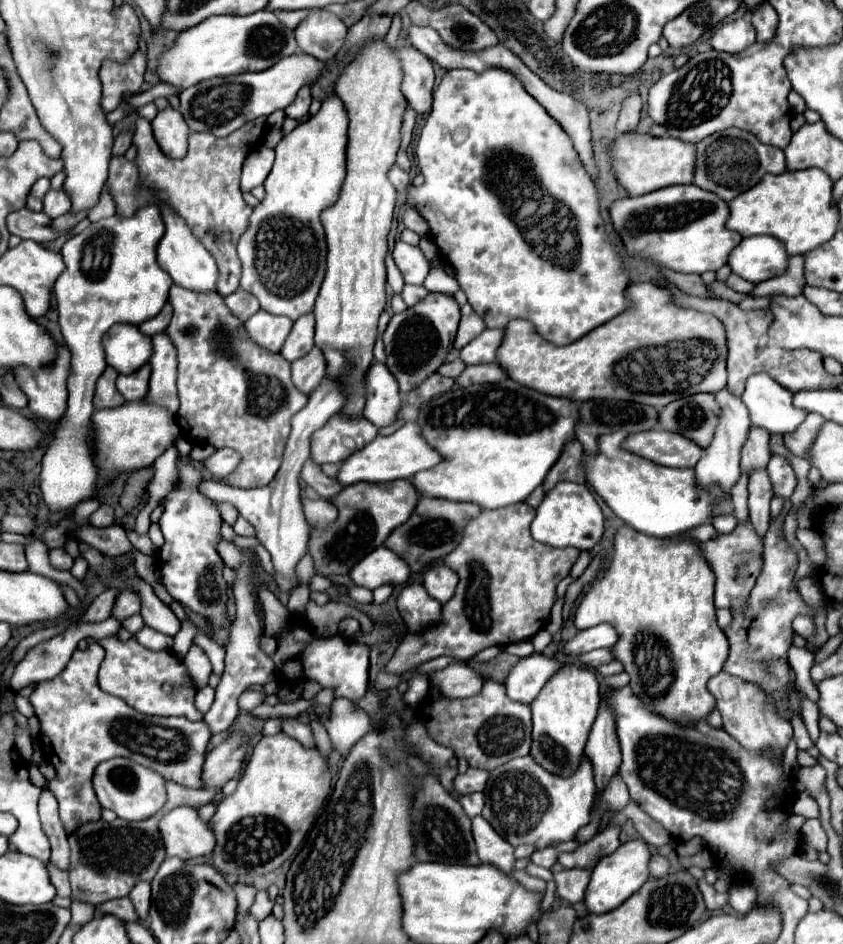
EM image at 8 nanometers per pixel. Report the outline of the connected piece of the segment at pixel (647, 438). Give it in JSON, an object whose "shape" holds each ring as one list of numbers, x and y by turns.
{"shape":[[646,430,630,434,624,448,634,454,670,468,694,468,704,456,704,448,696,446,690,438,666,430]]}

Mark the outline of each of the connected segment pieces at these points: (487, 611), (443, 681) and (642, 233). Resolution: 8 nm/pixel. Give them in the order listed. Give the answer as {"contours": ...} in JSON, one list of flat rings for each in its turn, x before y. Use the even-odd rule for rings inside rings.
{"contours":[[[518,502,506,508,482,510,482,514,478,514,468,522,468,526,464,528,464,538,460,540,456,550,452,550,452,554,448,554,448,558,442,560,460,578,456,594,450,598,450,602,442,606,442,622,438,626,428,628,422,634,406,634,406,638,400,642,390,662,384,666,384,672,394,676,404,676,406,672,410,670,414,672,418,670,418,666,438,656,454,656,466,660,488,646,496,644,506,646,512,642,528,640,548,624,550,608,556,600,556,584,568,576,570,568,580,556,580,550,550,548,536,542,530,536,532,518,534,518,534,508,528,506,526,502]],[[452,664,430,676,440,692,448,698,468,698,476,696,484,686,484,676,468,664]],[[694,184,666,186,664,190,636,198,618,198,610,204,610,218,630,258,640,258,648,264,660,264,662,268,684,274,722,268,732,246,742,240,738,232,730,232,724,226,728,220,728,204]]]}

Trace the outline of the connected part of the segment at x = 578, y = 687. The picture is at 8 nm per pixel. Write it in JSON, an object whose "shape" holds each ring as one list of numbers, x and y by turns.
{"shape":[[568,664,552,674,552,678,544,684,544,690,540,690,536,700,530,704,534,718,530,754,544,770,568,776,578,768,590,726,598,714,598,704,600,684,594,672,590,672,588,668]]}

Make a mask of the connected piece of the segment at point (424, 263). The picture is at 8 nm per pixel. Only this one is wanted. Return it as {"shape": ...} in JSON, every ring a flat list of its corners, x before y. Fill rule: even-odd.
{"shape":[[398,240,392,256,394,256,394,262,400,268,406,284,422,284,424,282,424,278,430,272,430,262,426,260,426,256,422,254,422,250,418,246,410,246,410,244]]}

